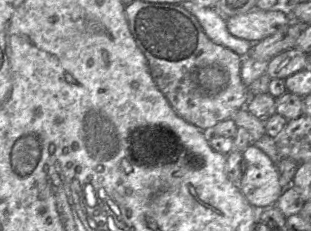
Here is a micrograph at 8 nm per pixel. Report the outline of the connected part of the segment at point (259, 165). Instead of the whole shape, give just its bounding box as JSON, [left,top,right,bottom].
[241,144,284,210]

